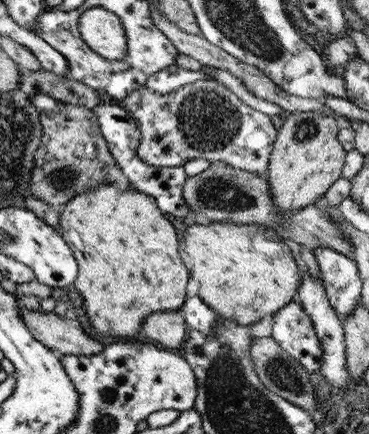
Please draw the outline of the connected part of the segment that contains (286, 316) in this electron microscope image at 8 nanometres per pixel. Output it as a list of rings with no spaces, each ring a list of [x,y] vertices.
[[[290,301],[284,307],[281,307],[280,311],[274,313],[273,318],[274,324],[271,327],[270,337],[284,352],[298,360],[309,374],[318,369],[323,360],[323,349],[319,344],[312,321],[303,311],[302,306],[299,303]]]

